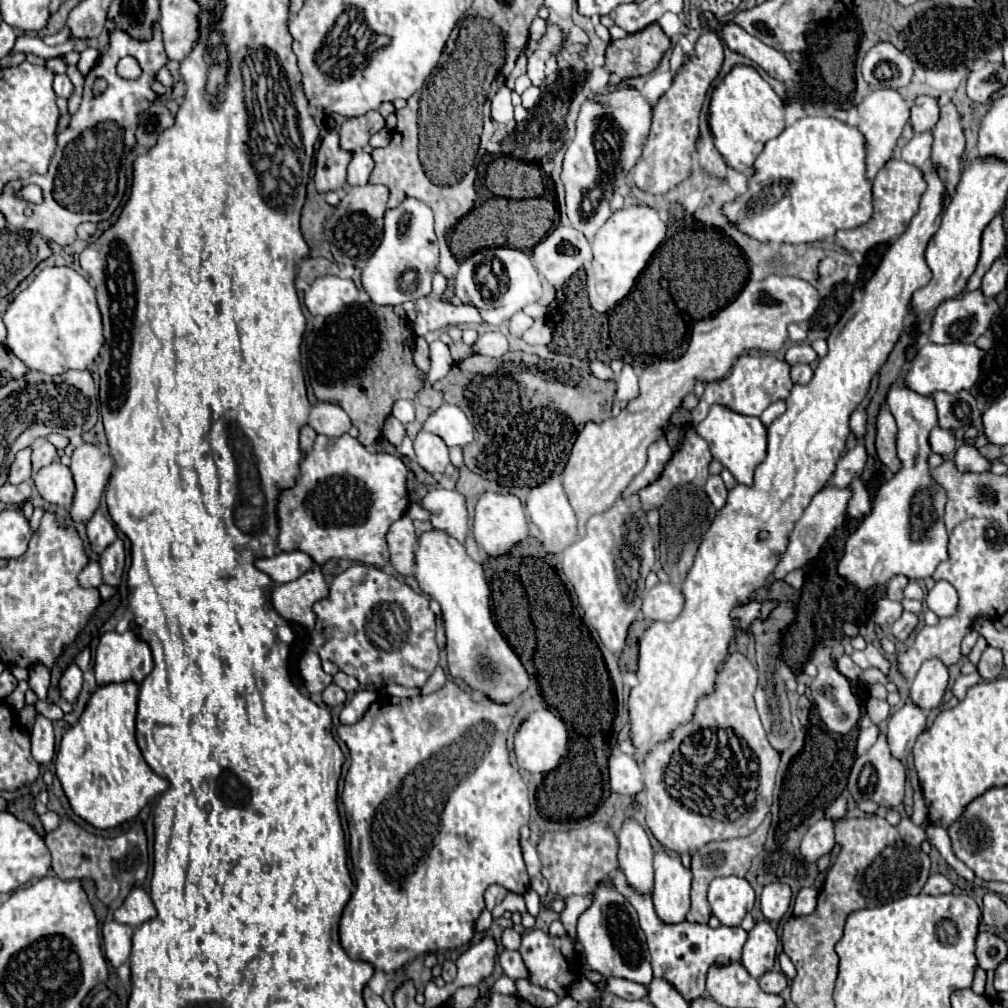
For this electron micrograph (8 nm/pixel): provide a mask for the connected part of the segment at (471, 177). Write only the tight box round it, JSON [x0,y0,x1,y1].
[370,95,478,279]

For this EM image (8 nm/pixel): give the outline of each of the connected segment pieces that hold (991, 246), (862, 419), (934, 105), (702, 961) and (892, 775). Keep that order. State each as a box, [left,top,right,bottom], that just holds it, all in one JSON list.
[[966,211,1006,291],[850,407,866,437],[912,97,938,133],[612,871,748,1001],[848,733,906,807]]

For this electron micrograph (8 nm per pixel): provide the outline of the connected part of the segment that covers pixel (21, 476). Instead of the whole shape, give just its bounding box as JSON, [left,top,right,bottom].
[8,447,32,483]

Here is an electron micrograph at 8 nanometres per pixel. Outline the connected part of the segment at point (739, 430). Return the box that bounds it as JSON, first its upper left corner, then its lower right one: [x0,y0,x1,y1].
[694,405,766,485]

